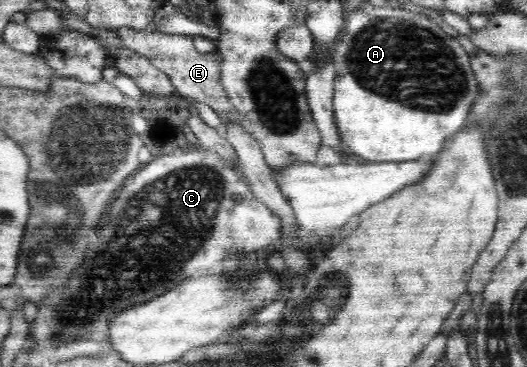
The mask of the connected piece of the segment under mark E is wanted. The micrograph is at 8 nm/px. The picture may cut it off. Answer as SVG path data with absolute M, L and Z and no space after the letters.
M130 27L108 29L114 31L124 41L124 47L144 55L149 62L170 77L171 82L180 95L192 99L193 102L206 103L221 119L222 130L228 121L241 125L244 121L232 100L228 98L222 80L220 80L220 65L222 58L216 50L210 53L200 53L193 45L193 36L168 35L162 32L136 31Z

